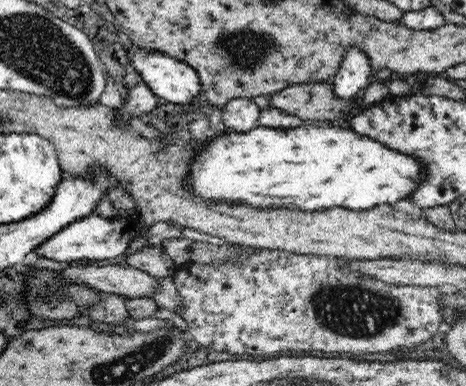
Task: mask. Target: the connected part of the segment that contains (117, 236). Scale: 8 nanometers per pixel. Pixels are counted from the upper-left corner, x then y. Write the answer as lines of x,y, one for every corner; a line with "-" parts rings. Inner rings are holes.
137,209
126,210
125,216
109,218
91,214
66,225
61,231
49,237
43,245
37,247
35,252
41,257
47,257
47,259
66,262
77,259
113,259
113,257
119,257
121,253
125,253
125,249
129,249
131,241
137,235
148,238
149,229
149,226
143,226

